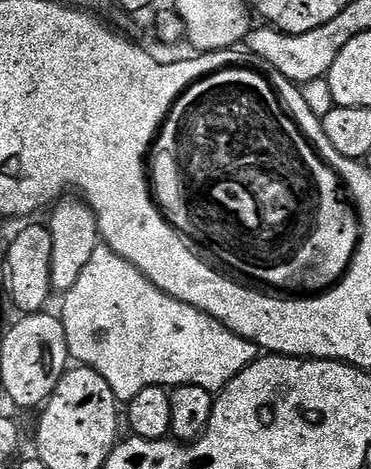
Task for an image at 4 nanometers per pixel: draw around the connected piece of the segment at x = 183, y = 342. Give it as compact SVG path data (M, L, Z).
M103 244L94 248L86 268L82 269L82 274L62 300L64 307L58 310L58 317L64 324L71 361L98 372L98 376L110 384L110 392L114 392L120 404L126 404L138 396L142 388L151 386L197 386L213 392L222 391L234 376L262 354L259 346L238 336L226 324L214 320L214 316L163 294L141 270Z

